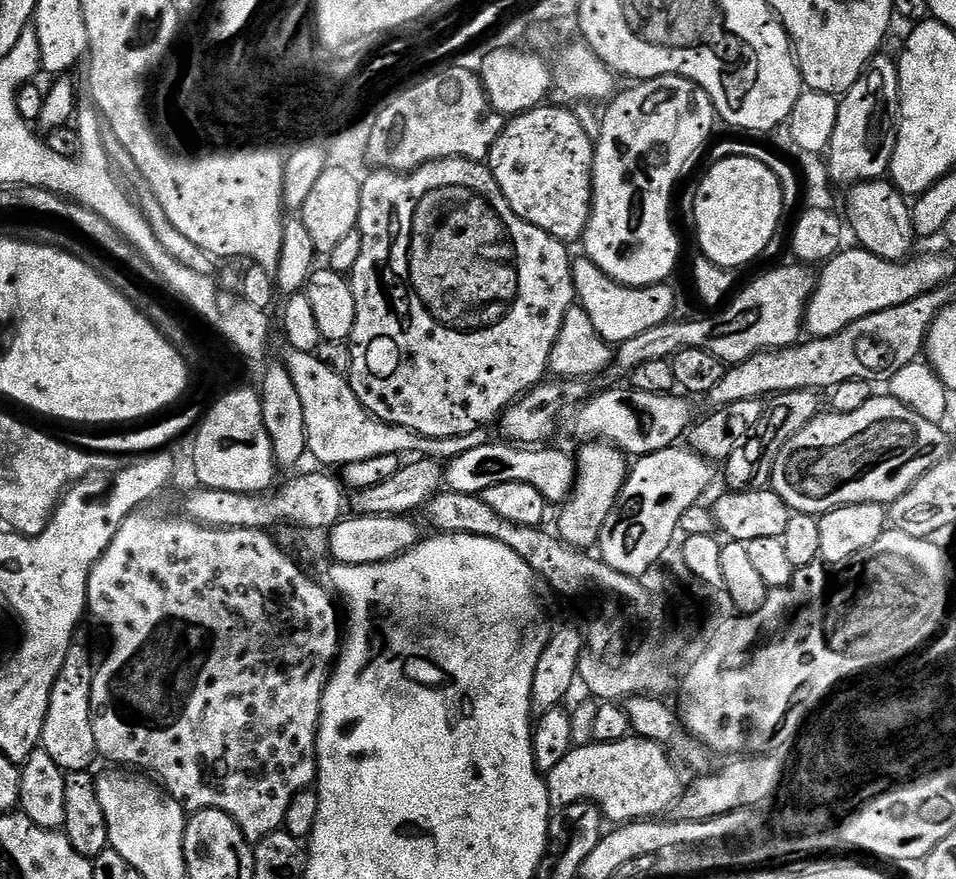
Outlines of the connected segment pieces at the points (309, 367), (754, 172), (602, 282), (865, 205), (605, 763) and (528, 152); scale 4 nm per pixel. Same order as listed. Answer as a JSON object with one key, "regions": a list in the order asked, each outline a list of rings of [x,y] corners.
{"regions":[[[[289,349],[286,354],[284,363],[294,381],[294,386],[298,389],[298,398],[301,399],[303,418],[306,421],[307,453],[313,456],[316,461],[326,466],[342,468],[347,464],[370,460],[378,456],[396,454],[406,456],[408,452],[412,453],[410,454],[412,456],[447,462],[458,457],[460,454],[466,454],[469,450],[474,450],[474,448],[491,443],[492,436],[488,432],[490,430],[484,426],[476,431],[472,431],[470,434],[458,435],[454,438],[427,439],[416,432],[406,431],[405,428],[386,424],[365,410],[360,399],[354,394],[349,379],[347,377],[342,378],[334,369],[320,360],[318,358],[319,355],[310,352],[294,351],[292,349]]],[[[745,156],[720,160],[707,170],[692,208],[699,251],[718,266],[740,270],[743,264],[758,259],[767,250],[780,219],[785,219],[782,186],[762,162]]],[[[587,258],[573,259],[572,277],[578,306],[586,310],[600,337],[613,346],[624,344],[637,334],[642,334],[653,326],[662,326],[667,320],[673,319],[676,292],[671,288],[671,283],[655,284],[649,288],[627,288],[625,284],[611,280],[593,260]]],[[[887,179],[865,180],[862,184],[853,184],[847,189],[848,192],[848,216],[846,224],[856,235],[855,243],[865,248],[870,254],[874,254],[883,260],[899,260],[901,262],[913,255],[912,243],[918,240],[914,226],[912,225],[912,208],[904,193],[896,189],[896,185]]],[[[630,734],[624,740],[610,742],[609,744],[598,744],[587,742],[581,746],[573,746],[546,774],[548,786],[548,797],[553,809],[562,810],[571,804],[589,803],[597,805],[605,819],[613,825],[630,824],[633,820],[651,820],[665,815],[667,808],[670,810],[677,807],[677,803],[686,791],[686,784],[680,781],[680,776],[676,773],[676,768],[672,765],[672,760],[667,756],[665,745],[642,737]]],[[[548,107],[532,108],[511,117],[486,163],[514,214],[554,238],[579,241],[592,213],[594,140],[574,113]]]]}

